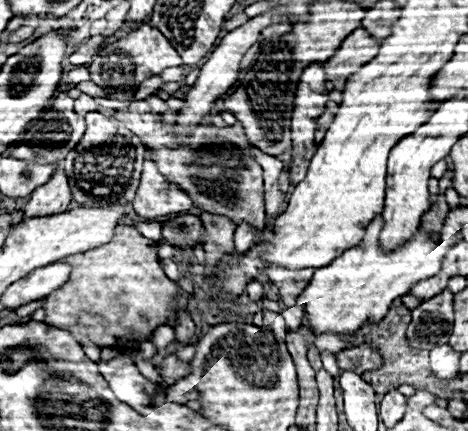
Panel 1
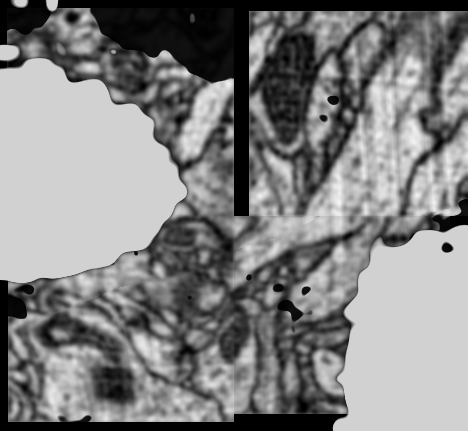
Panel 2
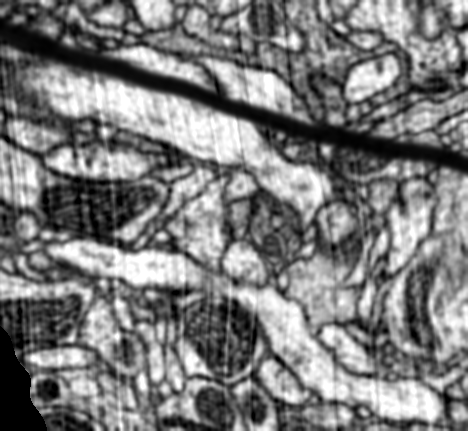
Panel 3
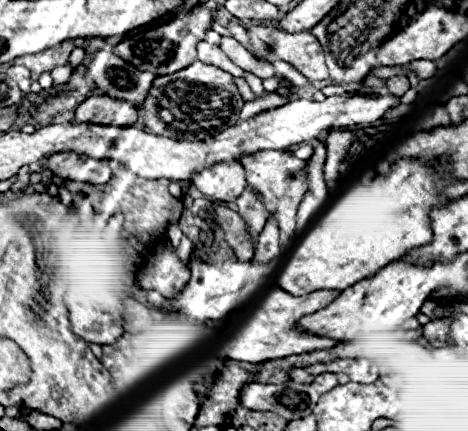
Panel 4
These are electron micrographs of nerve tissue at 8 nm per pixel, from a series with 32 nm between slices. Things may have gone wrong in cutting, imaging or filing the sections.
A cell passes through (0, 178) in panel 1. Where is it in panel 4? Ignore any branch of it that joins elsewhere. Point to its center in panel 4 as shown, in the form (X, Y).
(112, 76)

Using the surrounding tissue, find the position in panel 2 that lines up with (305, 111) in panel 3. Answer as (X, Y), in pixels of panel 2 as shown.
(325, 319)

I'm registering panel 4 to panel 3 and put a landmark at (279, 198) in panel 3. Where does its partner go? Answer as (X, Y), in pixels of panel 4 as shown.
(228, 269)

